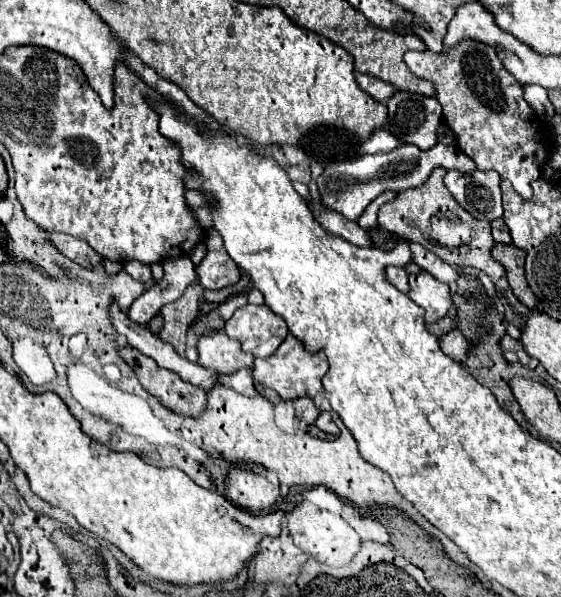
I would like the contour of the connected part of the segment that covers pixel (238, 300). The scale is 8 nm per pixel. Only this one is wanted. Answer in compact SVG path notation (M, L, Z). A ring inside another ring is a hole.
M244 294L232 296L232 298L228 298L226 302L220 304L220 314L222 314L224 320L228 320L228 318L232 318L232 314L234 314L238 308L242 308L242 306L246 306L246 304L248 304L248 302L246 302L246 296L244 296Z

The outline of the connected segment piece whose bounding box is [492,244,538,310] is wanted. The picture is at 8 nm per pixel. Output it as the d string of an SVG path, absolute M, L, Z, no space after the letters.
M496 244L492 250L492 258L498 260L504 268L506 268L506 276L508 276L508 284L514 292L514 296L526 306L526 308L538 308L538 300L532 294L526 276L524 276L524 260L526 260L526 252L516 248L516 246L506 246L506 244Z

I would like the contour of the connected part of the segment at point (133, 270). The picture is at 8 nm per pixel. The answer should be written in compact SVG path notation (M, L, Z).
M138 260L126 262L126 264L124 264L124 270L126 270L134 280L138 280L138 274L150 274L150 266L146 266L146 264L138 262Z

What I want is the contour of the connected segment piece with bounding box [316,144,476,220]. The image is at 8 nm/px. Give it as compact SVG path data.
M402 144L390 152L378 152L372 156L366 154L352 162L330 162L324 166L316 184L318 184L322 206L326 206L334 212L340 212L348 220L358 220L360 214L364 212L364 208L382 192L386 192L386 190L400 192L400 190L408 190L412 186L420 186L428 180L428 174L440 166L446 170L456 168L460 172L476 170L476 164L460 148L436 144L434 148L422 152L420 148L416 148L412 144Z

